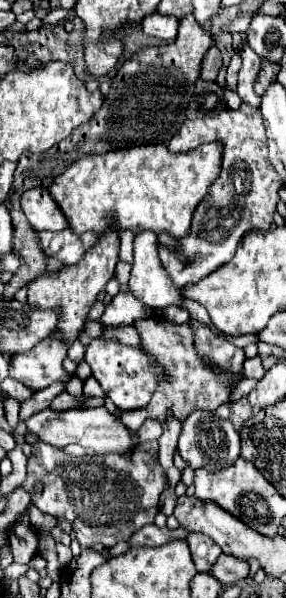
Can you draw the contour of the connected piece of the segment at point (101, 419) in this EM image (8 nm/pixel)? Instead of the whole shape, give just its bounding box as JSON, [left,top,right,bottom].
[27,407,135,455]

